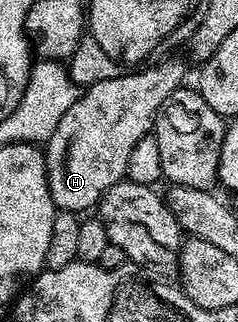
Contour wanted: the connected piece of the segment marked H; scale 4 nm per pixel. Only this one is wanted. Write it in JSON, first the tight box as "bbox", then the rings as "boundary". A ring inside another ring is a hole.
{"bbox":[45,59,187,213],"boundary":[[[167,59],[156,67],[146,67],[116,79],[101,77],[57,121],[53,137],[45,144],[45,158],[47,184],[58,210],[87,213],[83,211],[92,210],[113,185],[124,182],[133,145],[152,134],[155,114],[174,91],[184,86],[187,67],[181,60]]]}

